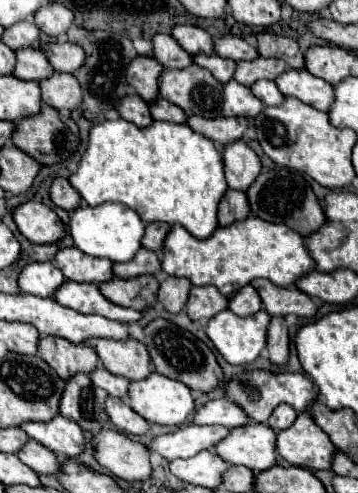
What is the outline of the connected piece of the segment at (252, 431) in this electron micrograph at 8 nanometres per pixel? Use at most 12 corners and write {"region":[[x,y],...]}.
{"region":[[262,423],[230,429],[214,453],[230,465],[276,465],[274,431]]}

